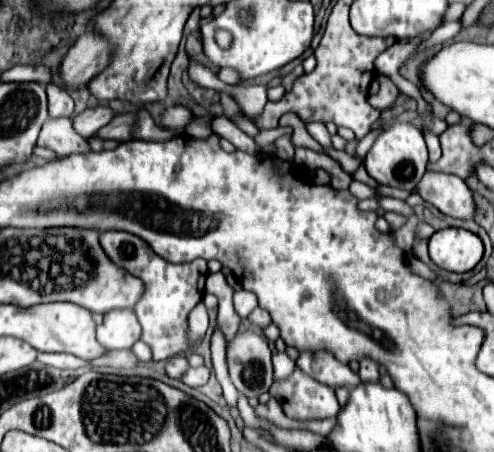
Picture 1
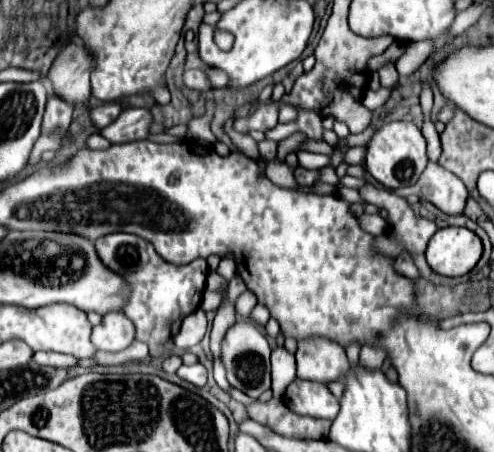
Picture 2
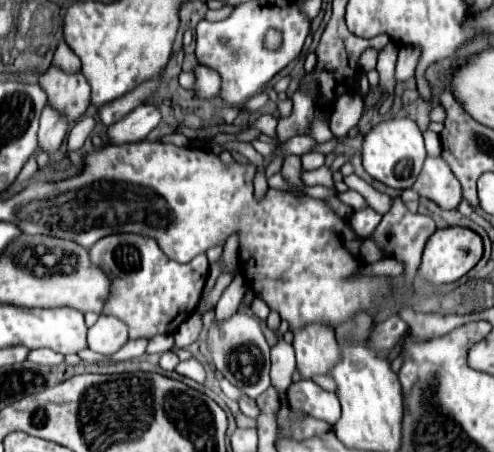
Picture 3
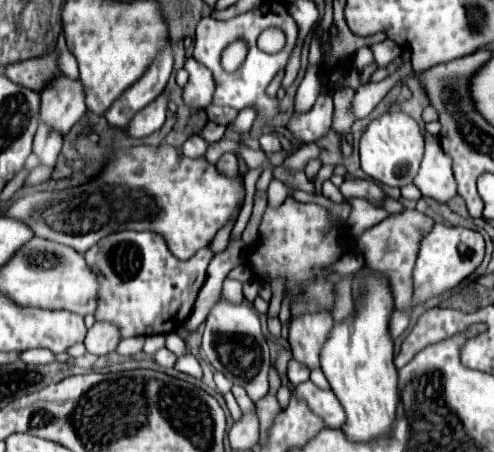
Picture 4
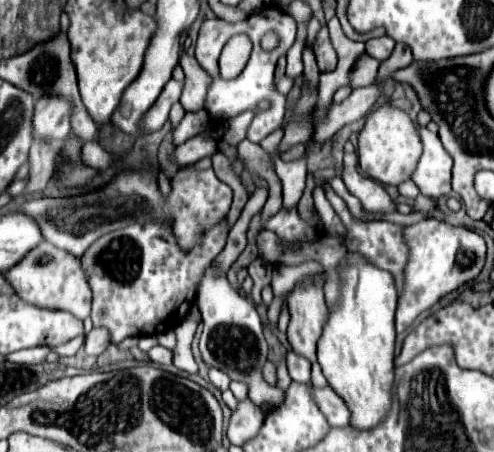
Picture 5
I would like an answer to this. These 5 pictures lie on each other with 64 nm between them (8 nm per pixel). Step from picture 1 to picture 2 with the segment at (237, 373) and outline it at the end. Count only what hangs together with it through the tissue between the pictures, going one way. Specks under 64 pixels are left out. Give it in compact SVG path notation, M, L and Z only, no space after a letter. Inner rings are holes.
M236 320L222 340L220 360L226 368L228 382L248 394L250 398L258 398L262 392L270 388L270 346L266 336L256 328L252 320Z

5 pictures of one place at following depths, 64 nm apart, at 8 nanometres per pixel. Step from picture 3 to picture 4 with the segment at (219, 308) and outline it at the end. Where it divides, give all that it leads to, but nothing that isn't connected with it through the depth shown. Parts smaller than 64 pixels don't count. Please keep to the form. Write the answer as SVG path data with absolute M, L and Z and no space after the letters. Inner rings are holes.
M226 278L223 282L221 296L222 298L226 298L226 300L230 300L230 302L234 302L234 304L242 302L244 299L243 283L238 280Z

